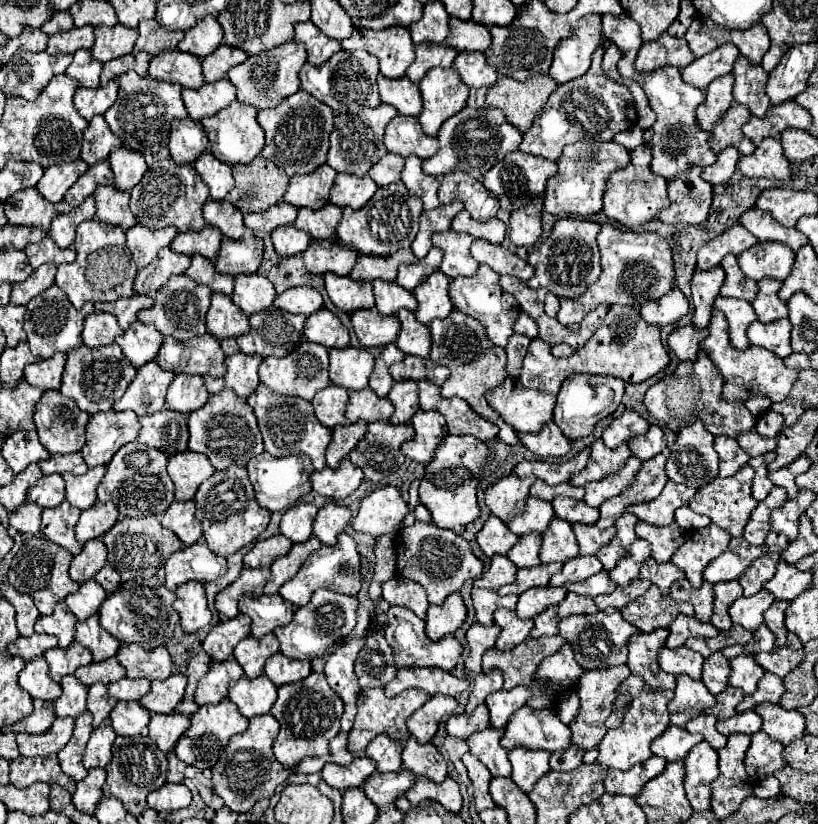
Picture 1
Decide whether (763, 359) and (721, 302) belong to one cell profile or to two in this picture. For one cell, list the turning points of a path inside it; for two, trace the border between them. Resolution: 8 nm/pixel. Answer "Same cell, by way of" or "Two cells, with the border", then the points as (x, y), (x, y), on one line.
Two cells, with the border (715, 308), (718, 311), (721, 311), (725, 315), (725, 318), (727, 319), (729, 325), (730, 343), (738, 351), (745, 351), (751, 346), (751, 344)

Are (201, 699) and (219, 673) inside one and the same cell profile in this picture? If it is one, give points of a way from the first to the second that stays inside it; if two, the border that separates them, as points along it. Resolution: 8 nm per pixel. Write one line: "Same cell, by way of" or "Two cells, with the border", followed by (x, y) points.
Same cell, by way of (211, 686)

